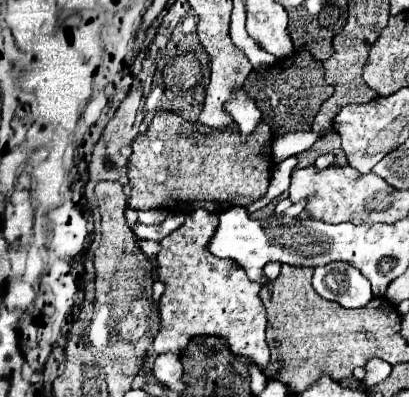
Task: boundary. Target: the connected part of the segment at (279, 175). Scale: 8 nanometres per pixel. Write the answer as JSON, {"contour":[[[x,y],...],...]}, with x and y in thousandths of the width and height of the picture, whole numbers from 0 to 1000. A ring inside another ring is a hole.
{"contour":[[[709,393],[709,398],[699,398],[694,408],[675,413],[650,489],[645,489],[636,504],[626,504],[626,509],[616,509],[616,514],[601,519],[606,539],[616,539],[616,534],[645,524],[645,519],[660,514],[670,499],[689,494],[689,489],[704,479],[704,469],[709,469],[709,443],[714,443],[714,433],[719,433],[724,418],[729,418],[729,398],[724,398],[724,393]]]}

